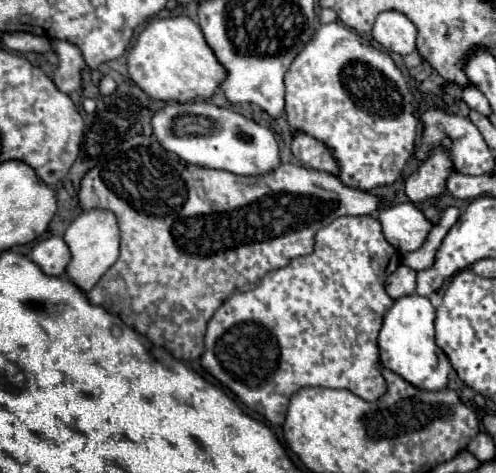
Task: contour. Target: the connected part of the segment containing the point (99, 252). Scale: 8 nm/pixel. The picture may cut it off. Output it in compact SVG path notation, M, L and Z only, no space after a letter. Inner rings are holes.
M90 210L82 212L66 230L64 242L72 252L72 260L66 266L68 280L78 286L82 292L90 292L94 284L104 276L104 272L116 262L120 248L120 232L116 226L116 218L110 210Z

